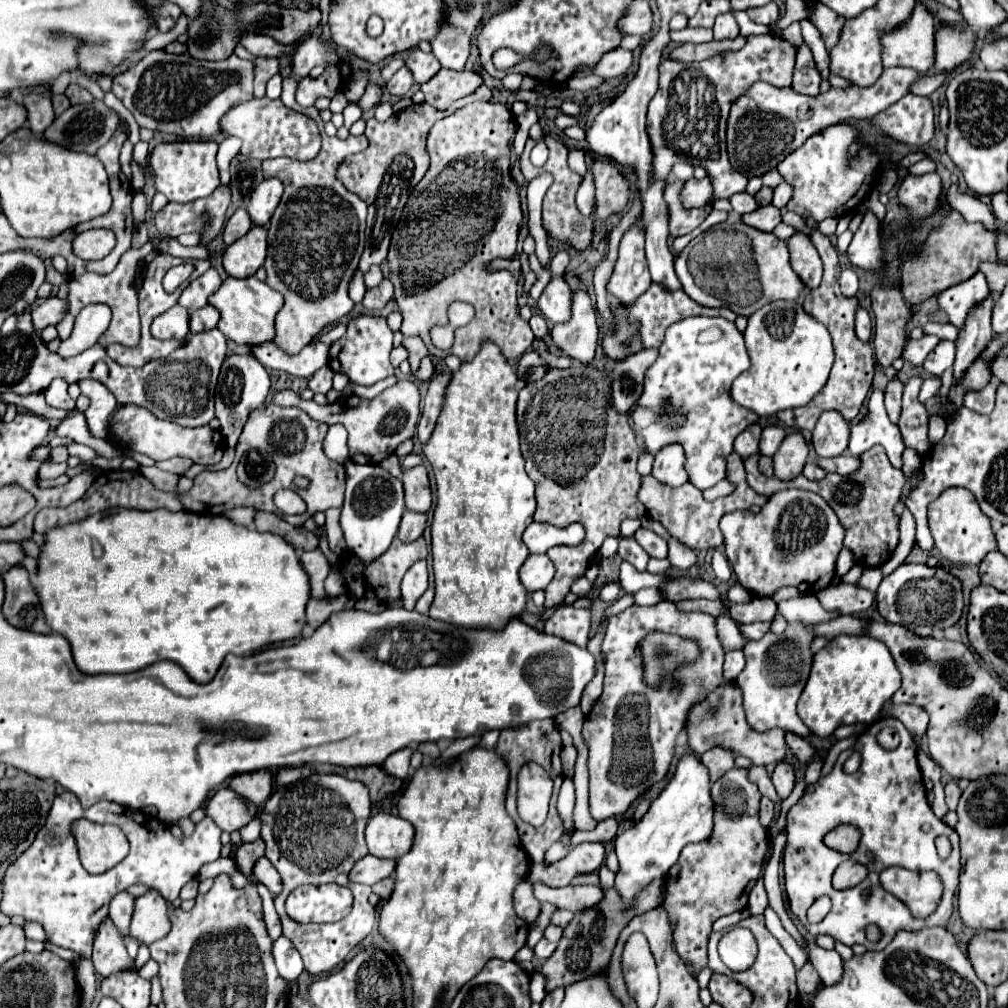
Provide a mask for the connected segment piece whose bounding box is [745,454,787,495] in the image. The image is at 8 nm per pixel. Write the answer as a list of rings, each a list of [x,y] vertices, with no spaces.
[[[751,455],[749,459],[745,459],[745,471],[747,471],[747,483],[761,495],[771,495],[777,493],[781,489],[787,489],[787,481],[781,481],[777,477],[765,477],[763,473],[759,473],[758,461],[760,455]]]

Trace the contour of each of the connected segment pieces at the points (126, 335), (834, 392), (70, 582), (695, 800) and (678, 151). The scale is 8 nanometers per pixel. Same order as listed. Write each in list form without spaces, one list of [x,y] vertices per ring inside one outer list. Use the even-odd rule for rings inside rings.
[[[149,240],[143,246],[143,249],[129,249],[129,253],[125,253],[121,257],[121,261],[117,263],[115,271],[109,275],[95,275],[95,273],[83,273],[81,277],[75,277],[69,281],[69,309],[67,315],[57,323],[57,331],[59,331],[59,339],[69,337],[71,329],[73,329],[73,321],[77,317],[77,313],[89,305],[89,303],[109,303],[111,311],[113,311],[113,319],[111,325],[105,333],[105,337],[101,337],[101,345],[113,345],[113,343],[121,343],[121,345],[137,345],[139,337],[141,337],[141,325],[139,325],[139,313],[137,313],[137,291],[135,291],[135,275],[137,275],[137,261],[143,259],[154,250],[152,241]]]
[[[807,217],[805,219],[807,227],[811,229],[811,241],[813,245],[817,247],[821,259],[823,259],[823,281],[817,289],[809,291],[809,295],[805,297],[805,303],[803,303],[803,309],[805,313],[809,313],[815,321],[823,323],[827,327],[827,331],[831,333],[833,337],[833,347],[835,347],[835,363],[833,363],[833,369],[831,369],[831,375],[825,383],[825,389],[821,389],[817,393],[817,397],[813,397],[813,401],[809,401],[809,405],[803,405],[803,407],[797,407],[797,409],[785,409],[781,413],[777,413],[779,421],[783,421],[787,427],[793,427],[793,429],[807,429],[811,431],[819,419],[819,415],[823,411],[837,411],[841,413],[847,421],[851,421],[853,417],[857,417],[857,413],[861,411],[863,407],[863,401],[873,385],[873,375],[875,375],[875,359],[873,359],[873,351],[867,343],[859,341],[857,335],[855,335],[855,311],[859,307],[859,301],[857,297],[845,297],[839,289],[839,273],[841,273],[841,267],[839,267],[839,253],[837,249],[831,245],[829,237],[825,237],[823,233],[817,231],[817,221],[813,217]]]
[[[115,509],[111,513],[97,513],[87,517],[87,521],[55,527],[47,533],[47,543],[41,549],[39,557],[39,571],[33,581],[37,595],[41,597],[41,605],[45,609],[45,619],[49,627],[67,637],[71,643],[71,651],[75,657],[77,667],[83,673],[97,675],[97,673],[131,673],[145,669],[157,661],[173,661],[181,665],[181,669],[191,677],[195,683],[209,683],[217,669],[221,667],[227,653],[235,655],[251,655],[253,651],[259,651],[271,643],[277,641],[293,641],[301,637],[303,625],[305,625],[305,607],[311,599],[311,587],[309,587],[309,575],[301,565],[297,549],[289,545],[281,535],[275,533],[259,533],[255,529],[235,525],[223,515],[197,515],[187,511],[135,511],[135,509]]]
[[[685,753],[677,763],[675,775],[651,803],[645,817],[615,839],[615,853],[619,857],[615,889],[627,905],[633,903],[637,893],[649,881],[667,875],[687,843],[705,843],[711,839],[713,811],[709,769],[701,763],[697,753]]]
[[[751,35],[747,37],[747,43],[737,53],[723,53],[712,58],[699,61],[697,65],[689,63],[664,60],[659,66],[659,89],[655,97],[649,103],[647,113],[647,135],[653,149],[653,179],[667,179],[671,173],[671,167],[679,161],[685,161],[693,167],[703,167],[713,183],[715,199],[729,199],[735,193],[743,193],[747,187],[747,177],[741,177],[737,173],[727,157],[725,147],[725,121],[731,109],[731,103],[749,89],[755,81],[769,81],[777,87],[789,87],[792,83],[792,74],[795,65],[796,47],[787,43],[785,39],[773,37],[773,35]]]

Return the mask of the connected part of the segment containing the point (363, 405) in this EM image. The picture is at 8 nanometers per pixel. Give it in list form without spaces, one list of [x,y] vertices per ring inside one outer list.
[[[397,381],[393,387],[385,389],[375,399],[363,399],[357,395],[343,395],[335,403],[317,405],[315,401],[301,401],[293,391],[279,391],[273,395],[273,403],[285,407],[299,407],[311,419],[333,425],[341,423],[349,431],[349,455],[355,463],[381,463],[389,457],[399,443],[411,439],[419,421],[419,389],[413,381]]]

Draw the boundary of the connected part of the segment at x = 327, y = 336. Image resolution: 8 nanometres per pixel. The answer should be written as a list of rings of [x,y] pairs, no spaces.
[[[339,323],[339,325],[335,325],[335,327],[331,327],[327,333],[322,333],[319,336],[315,337],[311,342],[315,343],[318,341],[325,341],[327,345],[331,345],[331,343],[335,343],[343,333],[345,333],[345,329],[347,329],[347,325],[345,323]]]

